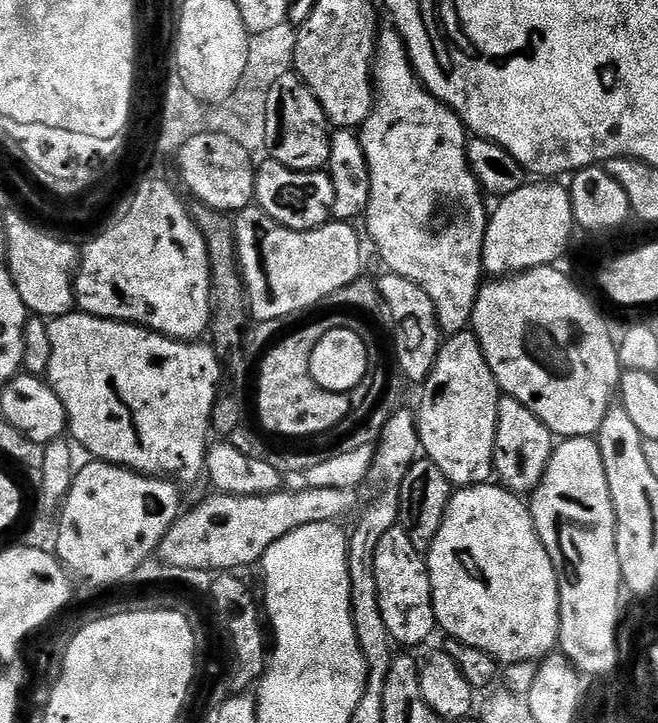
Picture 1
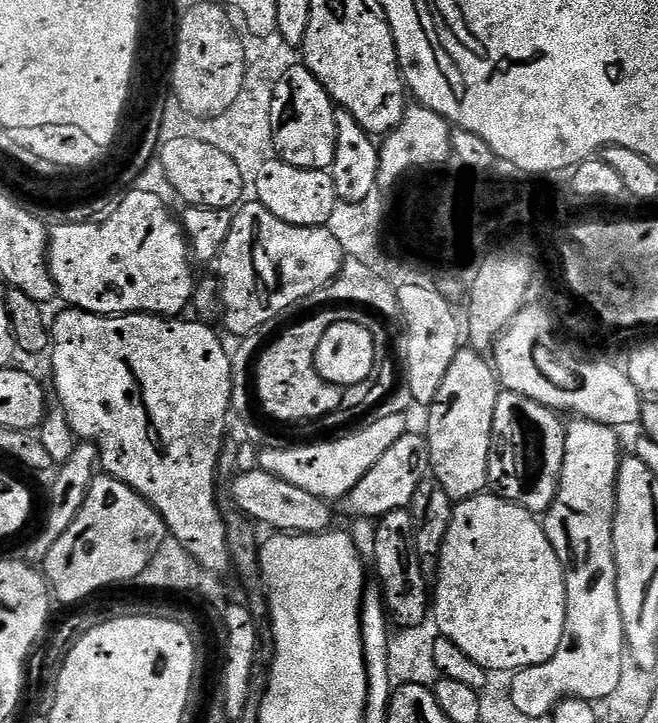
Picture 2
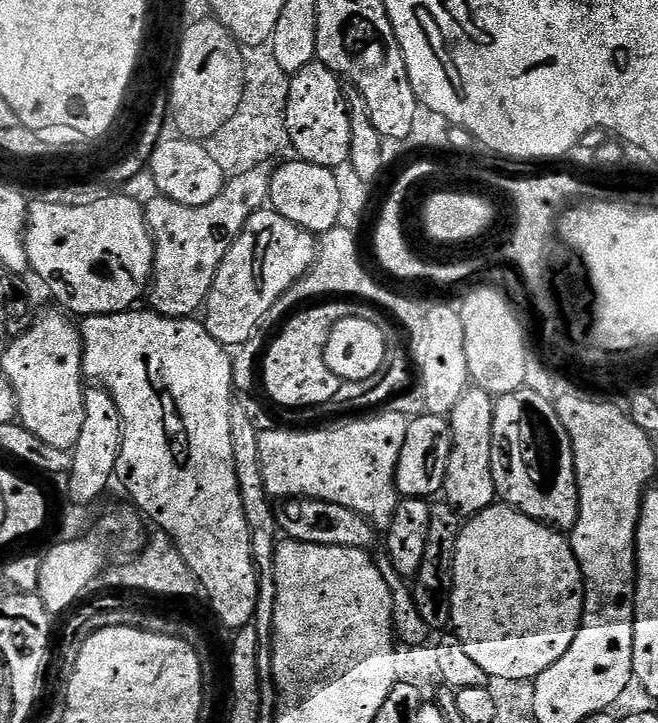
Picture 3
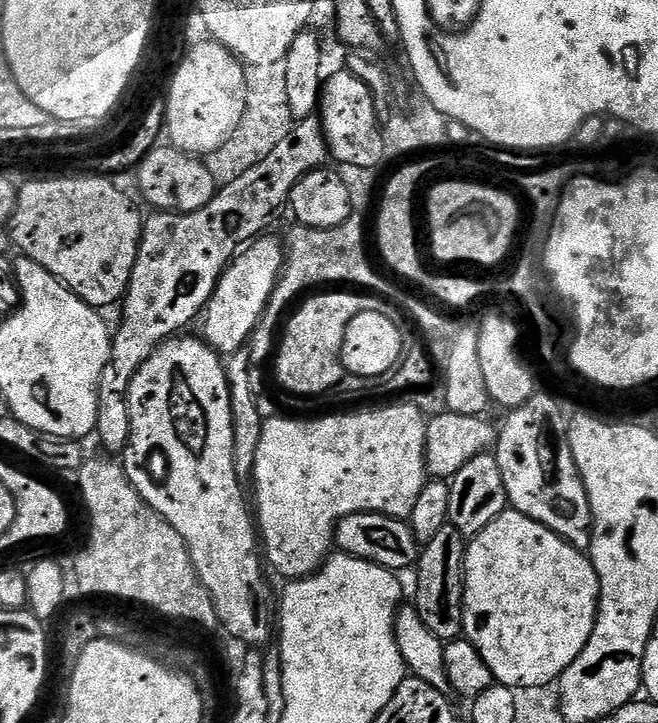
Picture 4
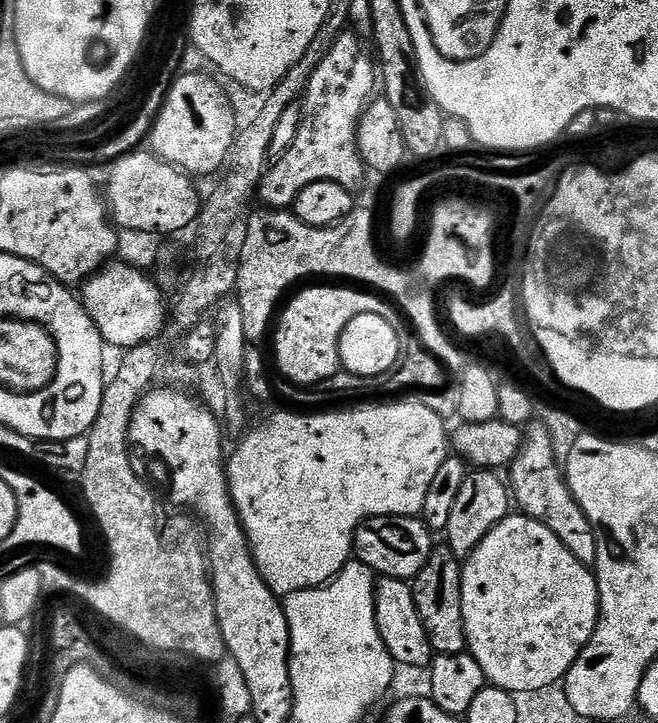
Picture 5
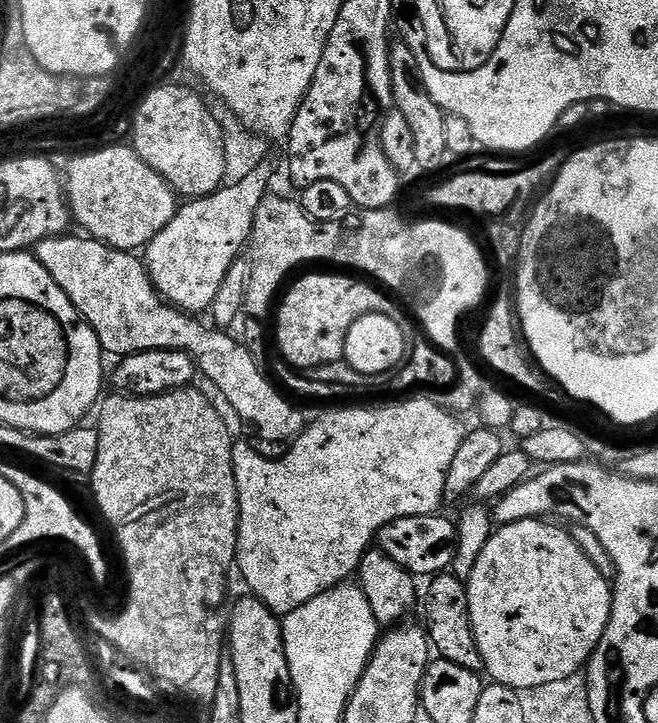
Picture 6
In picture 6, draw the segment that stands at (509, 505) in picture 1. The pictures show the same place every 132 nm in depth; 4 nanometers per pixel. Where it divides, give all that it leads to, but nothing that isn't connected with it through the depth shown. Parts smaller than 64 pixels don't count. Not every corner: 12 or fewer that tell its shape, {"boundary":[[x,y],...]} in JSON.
{"boundary":[[537,518],[499,525],[466,581],[495,683],[577,675],[613,585]]}

